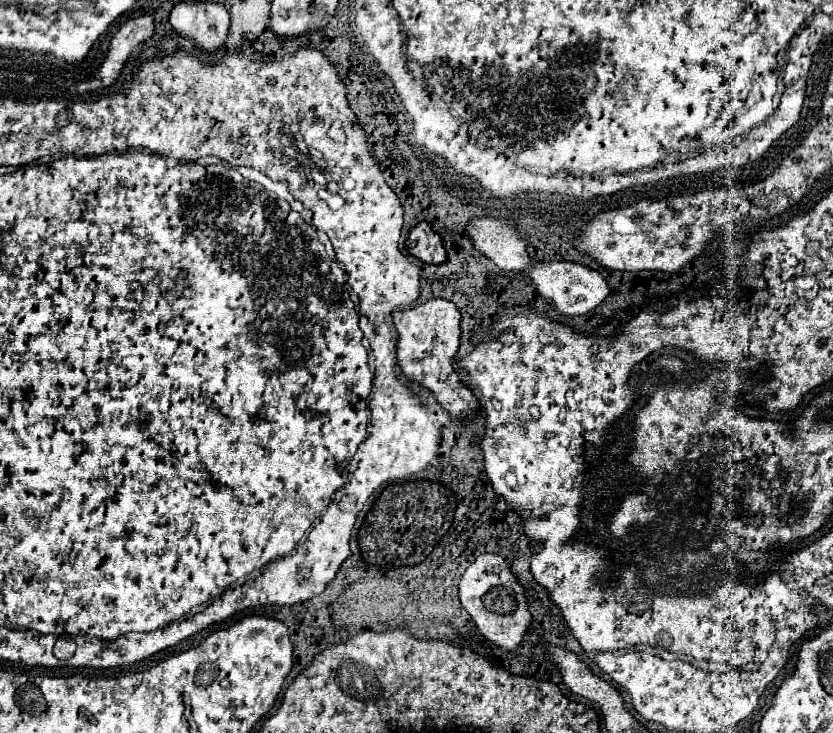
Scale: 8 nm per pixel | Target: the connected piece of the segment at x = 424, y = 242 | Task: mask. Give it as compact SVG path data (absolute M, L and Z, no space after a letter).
M419 222L405 242L407 252L425 264L441 264L447 260L443 238L427 222Z

